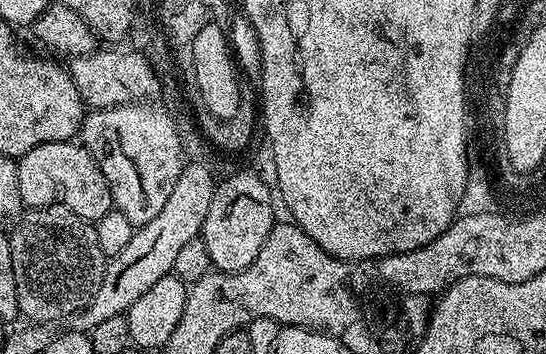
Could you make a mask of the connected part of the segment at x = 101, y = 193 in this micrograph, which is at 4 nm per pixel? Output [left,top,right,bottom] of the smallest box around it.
[17,140,114,223]

